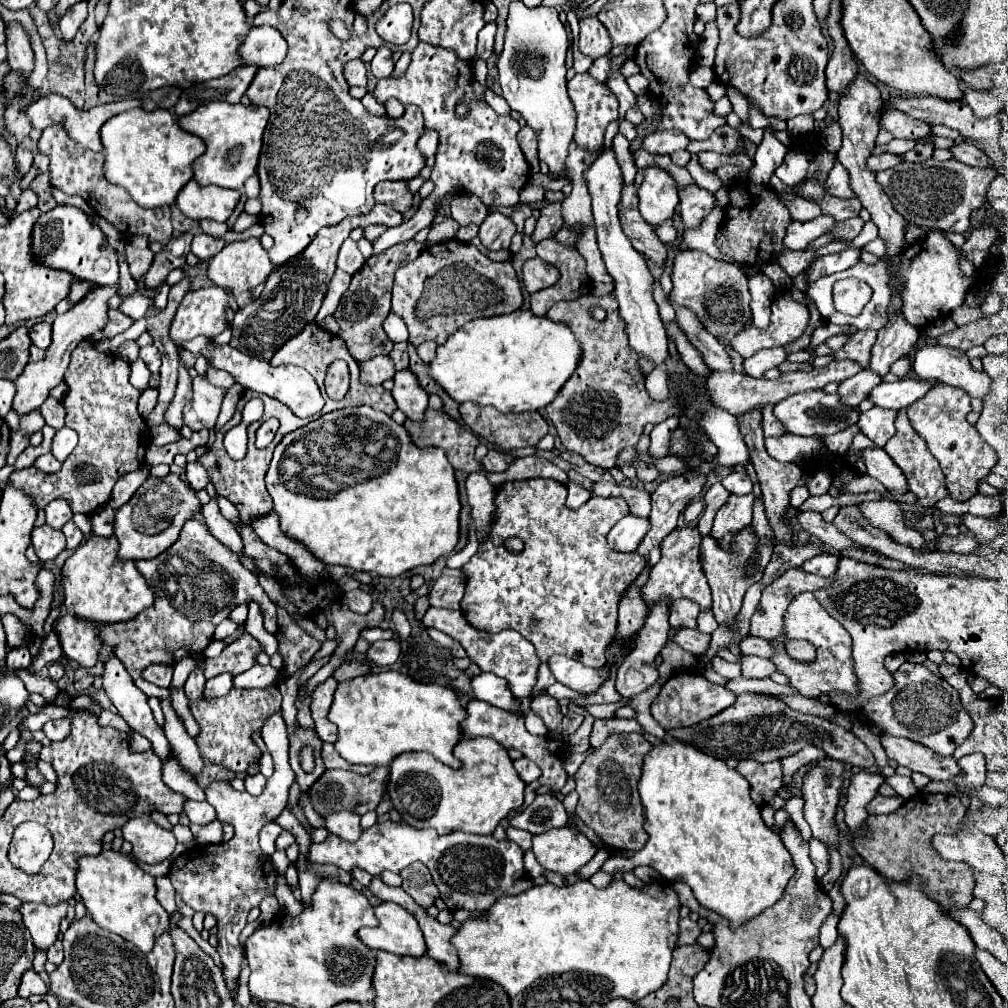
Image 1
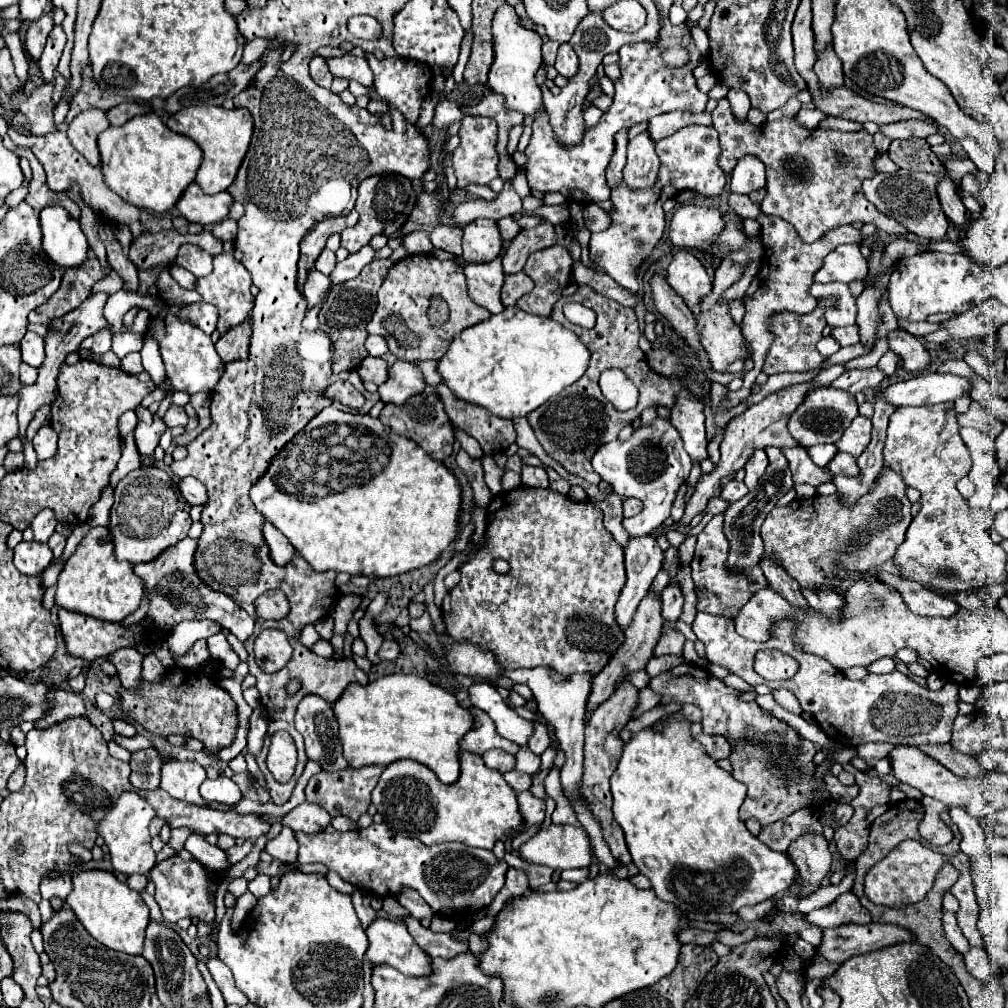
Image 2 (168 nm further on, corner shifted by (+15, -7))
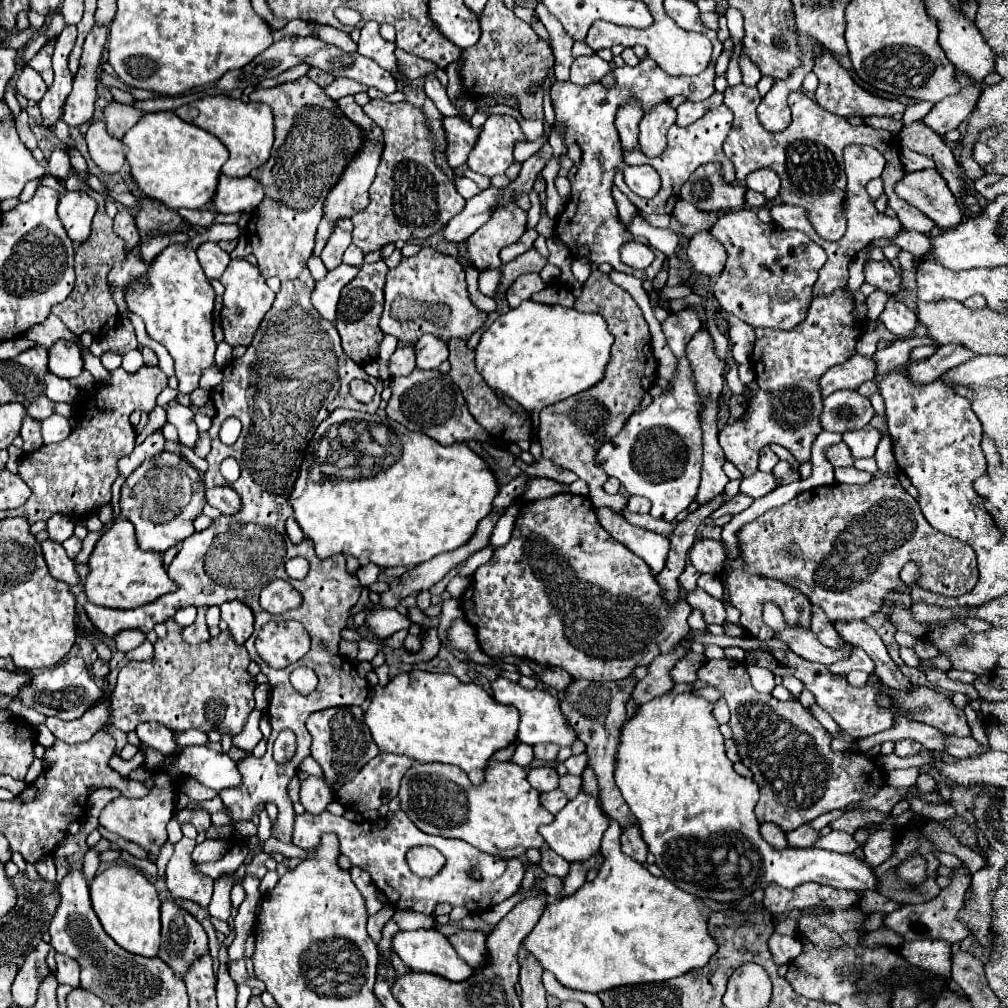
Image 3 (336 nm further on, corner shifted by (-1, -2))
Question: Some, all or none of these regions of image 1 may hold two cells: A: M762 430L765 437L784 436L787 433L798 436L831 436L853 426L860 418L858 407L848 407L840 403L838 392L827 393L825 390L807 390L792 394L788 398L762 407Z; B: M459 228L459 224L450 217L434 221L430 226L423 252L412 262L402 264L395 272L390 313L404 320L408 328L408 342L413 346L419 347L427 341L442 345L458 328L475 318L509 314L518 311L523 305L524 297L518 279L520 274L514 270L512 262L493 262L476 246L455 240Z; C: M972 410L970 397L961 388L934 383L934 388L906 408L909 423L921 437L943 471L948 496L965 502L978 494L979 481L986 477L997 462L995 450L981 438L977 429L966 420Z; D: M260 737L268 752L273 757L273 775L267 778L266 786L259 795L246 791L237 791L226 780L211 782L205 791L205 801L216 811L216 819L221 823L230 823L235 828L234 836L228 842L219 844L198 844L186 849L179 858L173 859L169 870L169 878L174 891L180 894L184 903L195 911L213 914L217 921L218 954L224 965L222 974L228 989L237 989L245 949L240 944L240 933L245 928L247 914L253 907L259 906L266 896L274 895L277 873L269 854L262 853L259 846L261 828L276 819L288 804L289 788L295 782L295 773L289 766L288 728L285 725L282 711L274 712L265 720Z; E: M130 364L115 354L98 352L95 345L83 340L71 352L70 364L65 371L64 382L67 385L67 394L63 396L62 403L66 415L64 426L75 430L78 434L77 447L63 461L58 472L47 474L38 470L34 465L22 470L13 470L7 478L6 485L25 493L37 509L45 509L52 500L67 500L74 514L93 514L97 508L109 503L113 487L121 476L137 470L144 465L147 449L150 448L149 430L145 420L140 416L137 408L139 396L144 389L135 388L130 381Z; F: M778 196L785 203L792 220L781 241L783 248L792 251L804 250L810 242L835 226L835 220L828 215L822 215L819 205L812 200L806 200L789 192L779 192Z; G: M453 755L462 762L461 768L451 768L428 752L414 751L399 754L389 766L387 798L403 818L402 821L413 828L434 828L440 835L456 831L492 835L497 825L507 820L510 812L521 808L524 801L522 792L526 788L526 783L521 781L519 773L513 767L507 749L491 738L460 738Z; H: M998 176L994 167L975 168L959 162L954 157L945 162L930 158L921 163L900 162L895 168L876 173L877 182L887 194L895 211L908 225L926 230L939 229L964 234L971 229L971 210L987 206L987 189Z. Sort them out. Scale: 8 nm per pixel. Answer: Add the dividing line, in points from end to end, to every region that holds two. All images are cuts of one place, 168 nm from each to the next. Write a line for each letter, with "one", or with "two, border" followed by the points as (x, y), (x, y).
A: two, border (775, 404), (773, 413), (788, 432)
B: two, border (453, 239), (450, 238), (426, 246)
C: one
D: one
E: one
F: two, border (822, 215), (807, 221), (792, 221)
G: one
H: one

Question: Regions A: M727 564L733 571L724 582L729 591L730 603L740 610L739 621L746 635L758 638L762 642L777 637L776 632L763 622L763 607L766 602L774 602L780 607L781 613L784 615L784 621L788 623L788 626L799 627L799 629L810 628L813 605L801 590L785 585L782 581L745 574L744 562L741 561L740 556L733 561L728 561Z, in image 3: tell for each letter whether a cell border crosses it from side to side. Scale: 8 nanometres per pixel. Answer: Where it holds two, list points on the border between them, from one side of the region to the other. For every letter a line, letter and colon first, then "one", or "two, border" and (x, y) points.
A: one

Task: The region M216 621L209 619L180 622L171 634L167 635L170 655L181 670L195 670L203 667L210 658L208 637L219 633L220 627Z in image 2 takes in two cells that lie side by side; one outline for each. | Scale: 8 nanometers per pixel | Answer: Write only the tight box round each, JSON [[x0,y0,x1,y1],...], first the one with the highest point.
[[167,619,223,661],[175,638,209,670]]

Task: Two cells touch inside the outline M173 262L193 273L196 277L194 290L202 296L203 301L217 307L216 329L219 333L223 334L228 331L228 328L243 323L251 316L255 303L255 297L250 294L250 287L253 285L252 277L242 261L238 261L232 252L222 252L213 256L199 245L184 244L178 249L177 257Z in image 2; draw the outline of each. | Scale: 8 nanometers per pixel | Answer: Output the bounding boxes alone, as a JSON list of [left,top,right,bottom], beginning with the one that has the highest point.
[[173,245,213,278],[194,253,255,333]]

